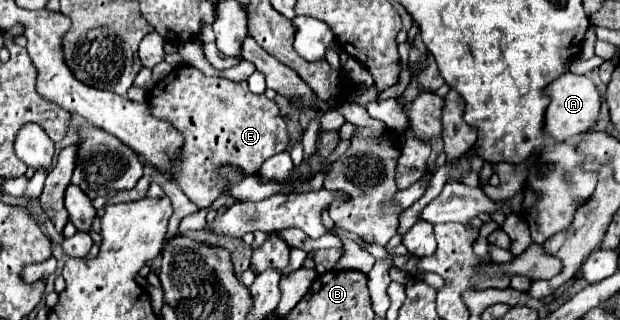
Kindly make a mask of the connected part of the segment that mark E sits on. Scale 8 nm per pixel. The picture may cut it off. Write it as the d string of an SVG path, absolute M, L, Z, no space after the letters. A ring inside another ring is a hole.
M180 65L168 73L148 97L154 117L170 121L184 135L182 161L172 169L172 179L200 207L210 207L222 193L214 181L218 165L238 165L242 173L256 173L272 155L286 151L290 137L276 101L266 95L254 95L248 83L232 83L220 77L206 77L194 67ZM154 101L154 109L152 109Z

